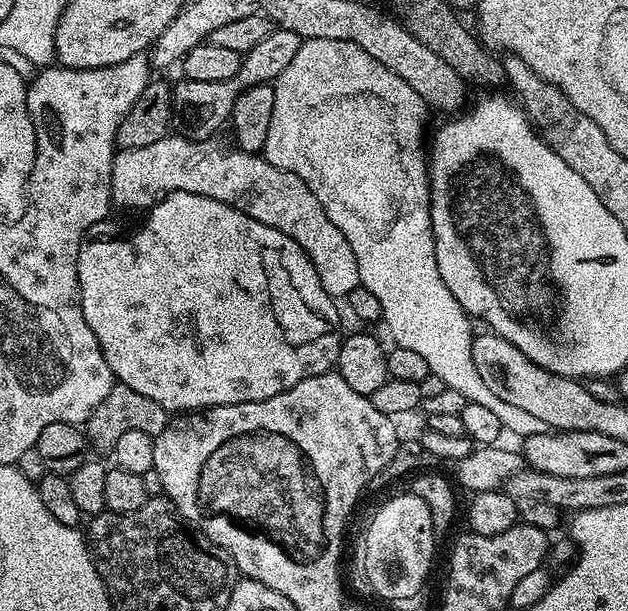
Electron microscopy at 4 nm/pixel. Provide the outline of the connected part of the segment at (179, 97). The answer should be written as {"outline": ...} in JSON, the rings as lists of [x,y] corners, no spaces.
{"outline":[[[274,27],[260,45],[256,45],[252,50],[242,56],[242,64],[236,73],[228,81],[192,81],[183,78],[182,83],[174,83],[172,90],[174,92],[174,101],[179,108],[182,107],[206,107],[206,123],[210,127],[218,127],[221,123],[225,124],[232,113],[232,105],[236,105],[236,97],[244,89],[252,85],[261,83],[273,84],[288,69],[292,57],[296,57],[296,52],[300,49],[303,40],[292,29],[283,27]]]}

